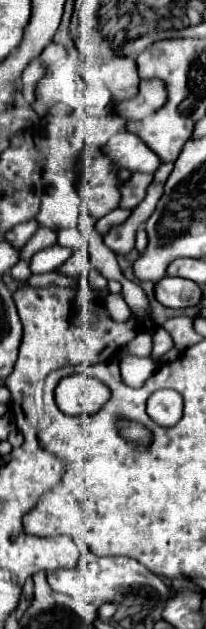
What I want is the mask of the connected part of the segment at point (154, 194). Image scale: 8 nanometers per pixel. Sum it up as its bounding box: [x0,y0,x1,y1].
[104,163,172,255]

